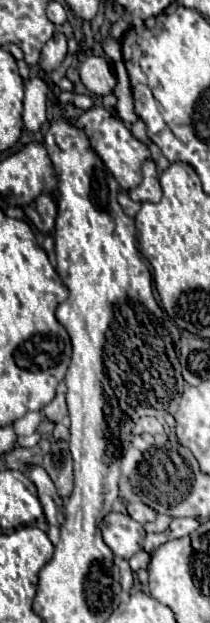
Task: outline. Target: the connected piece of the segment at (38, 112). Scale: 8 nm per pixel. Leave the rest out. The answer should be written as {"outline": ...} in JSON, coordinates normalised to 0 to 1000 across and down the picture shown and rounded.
{"outline":[[[148,125],[119,138],[119,177],[110,196],[138,212],[186,212],[214,196],[214,167],[224,167],[224,135],[195,125]]]}

